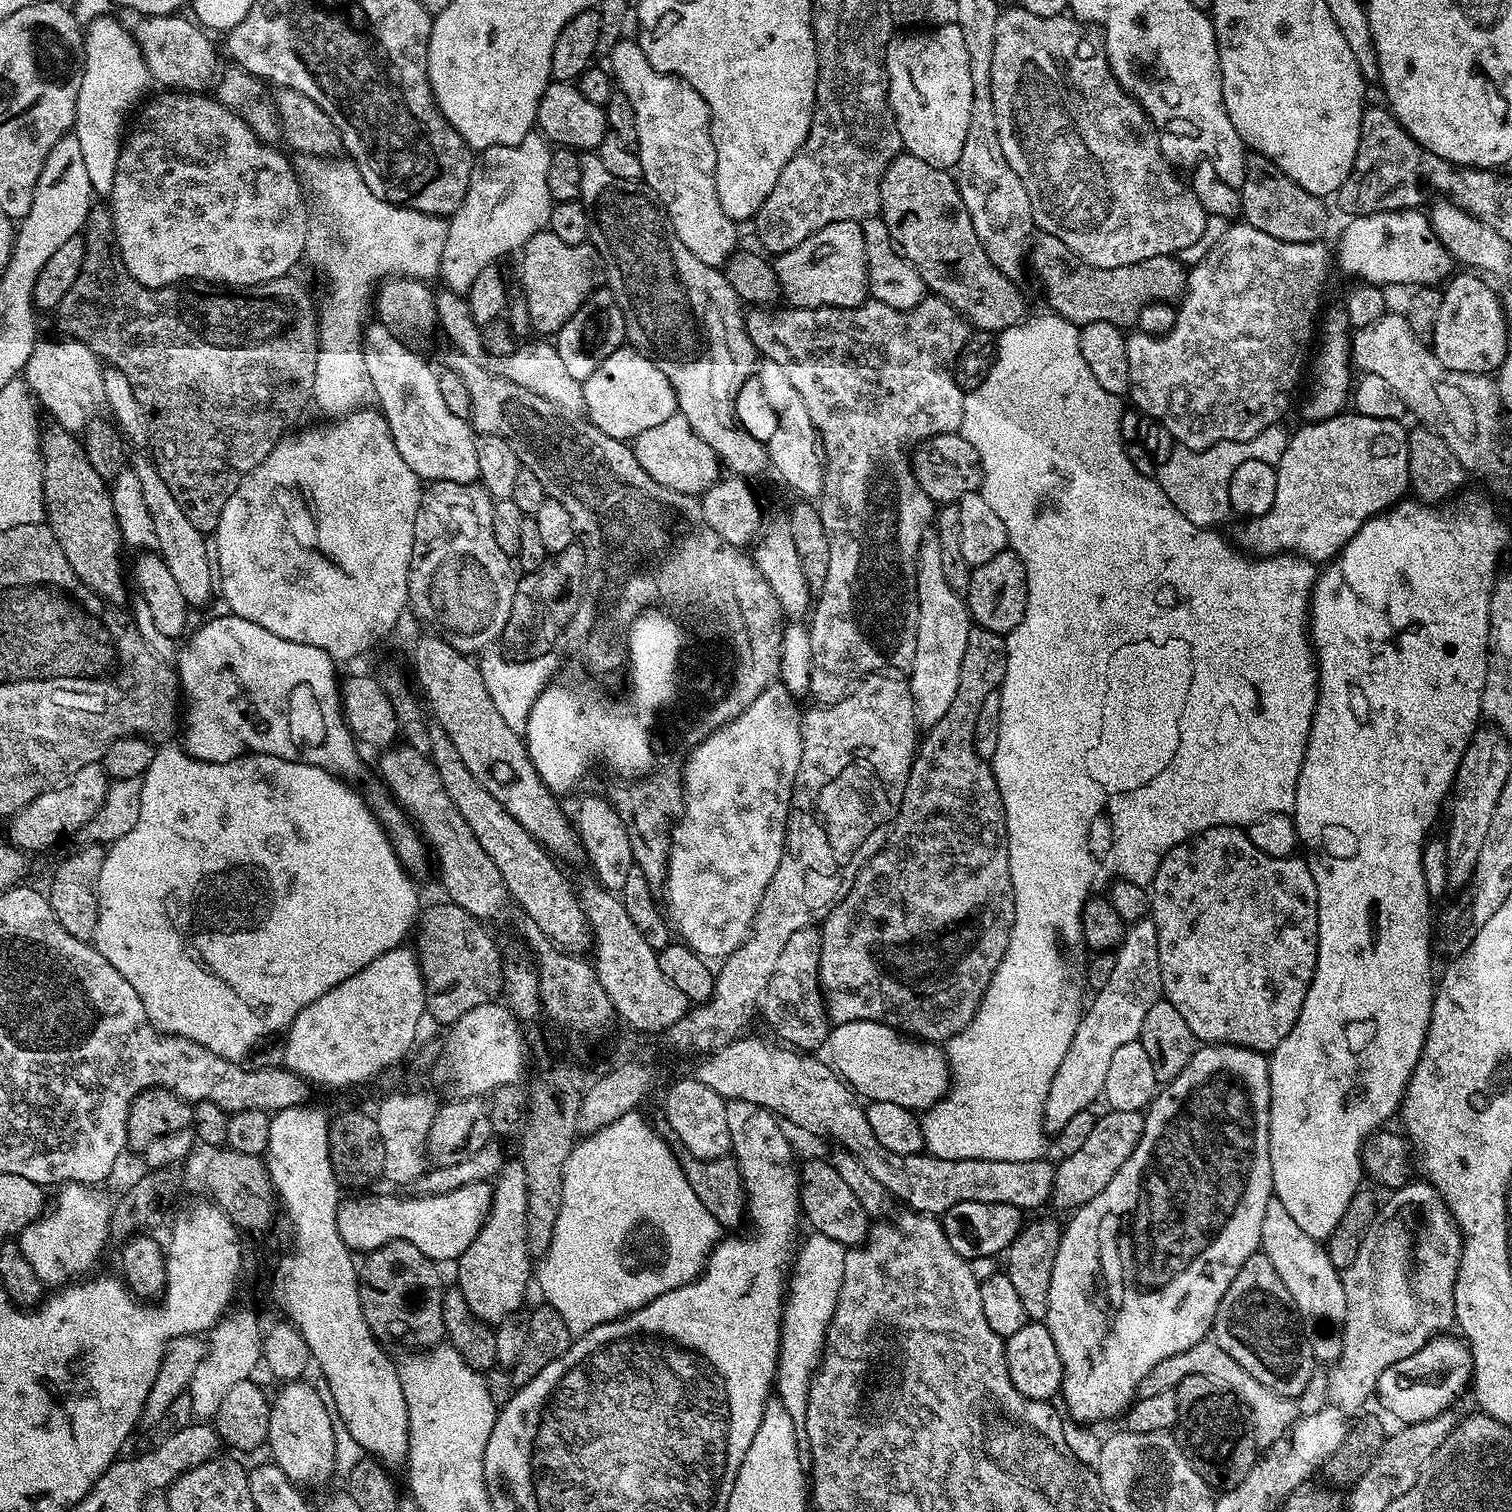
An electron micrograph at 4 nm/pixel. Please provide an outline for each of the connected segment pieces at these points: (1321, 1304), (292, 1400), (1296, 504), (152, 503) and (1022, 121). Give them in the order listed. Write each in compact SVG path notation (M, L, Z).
M1273 1198L1266 1202L1266 1214L1262 1217L1260 1248L1266 1258L1270 1258L1274 1270L1278 1270L1278 1278L1286 1282L1286 1290L1290 1290L1292 1301L1296 1303L1304 1334L1308 1337L1317 1361L1339 1361L1344 1345L1346 1290L1341 1269L1336 1268L1328 1257L1327 1247L1321 1241L1310 1238L1306 1230L1301 1230L1298 1222L1294 1222L1294 1218L1287 1212L1286 1206Z
M288 1382L271 1401L270 1430L267 1451L272 1451L271 1463L276 1464L297 1486L324 1484L337 1471L336 1432L332 1429L334 1416L325 1397L305 1382Z
M1344 410L1328 420L1304 422L1288 437L1288 445L1278 462L1277 497L1268 513L1245 519L1244 528L1236 532L1235 543L1257 558L1291 554L1313 562L1327 562L1362 530L1370 518L1399 504L1409 491L1408 434L1400 420L1361 416L1355 410Z
M155 463L136 464L135 471L141 479L142 498L145 499L146 508L153 516L154 528L157 534L158 552L166 562L170 574L174 574L174 579L178 581L178 586L182 590L182 598L186 598L189 606L204 604L214 596L214 560L210 555L210 544L206 541L205 533L200 532L182 514L182 506L174 502L174 494L170 494L170 489L166 487L166 482L158 474Z
M1019 6L1005 7L994 26L994 66L990 66L990 82L994 98L994 118L998 122L998 142L1002 142L1002 154L1006 154L1006 162L1010 162L1014 174L1022 178L1022 186L1026 186L1026 194L1030 194L1033 225L1041 233L1058 238L1058 242L1066 245L1077 261L1099 268L1130 266L1146 258L1176 256L1187 248L1194 247L1203 238L1210 223L1209 214L1202 210L1202 202L1198 202L1191 187L1176 177L1177 169L1162 154L1156 128L1152 119L1144 112L1144 107L1123 88L1118 78L1114 78L1108 51L1104 49L1104 34L1101 29L1095 26L1085 27L1081 21L1068 14L1039 16L1030 14L1030 10Z

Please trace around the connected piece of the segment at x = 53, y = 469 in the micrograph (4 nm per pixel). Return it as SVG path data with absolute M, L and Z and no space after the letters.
M51 426L40 432L40 458L44 462L44 514L46 523L51 528L54 538L58 538L58 546L62 546L62 554L66 554L66 562L78 574L78 578L92 592L96 592L109 605L120 606L128 596L126 580L126 564L120 557L120 546L125 543L120 532L118 518L115 516L114 502L109 485L94 470L88 461L88 453L83 443L65 428Z

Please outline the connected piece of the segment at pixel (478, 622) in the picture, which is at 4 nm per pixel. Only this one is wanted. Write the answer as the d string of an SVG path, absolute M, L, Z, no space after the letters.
M438 480L424 488L418 518L414 522L414 550L408 571L410 612L422 623L429 624L435 635L450 642L454 650L465 654L479 653L499 641L506 618L510 618L510 606L516 593L513 561L498 547L498 542L494 542L493 503L492 496L479 482L459 484Z

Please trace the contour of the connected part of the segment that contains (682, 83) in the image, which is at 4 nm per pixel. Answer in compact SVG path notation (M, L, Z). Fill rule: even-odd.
M621 38L613 46L610 59L612 68L610 75L615 87L626 98L630 98L630 106L634 106L634 118L638 126L638 138L635 149L642 162L642 180L652 190L652 195L664 208L676 237L708 268L720 268L728 263L733 252L737 251L737 221L731 220L722 210L722 202L718 202L716 193L716 144L712 140L712 122L708 114L706 102L685 80L679 76L670 76L666 72L656 72L654 66L646 58L642 46L635 39Z

